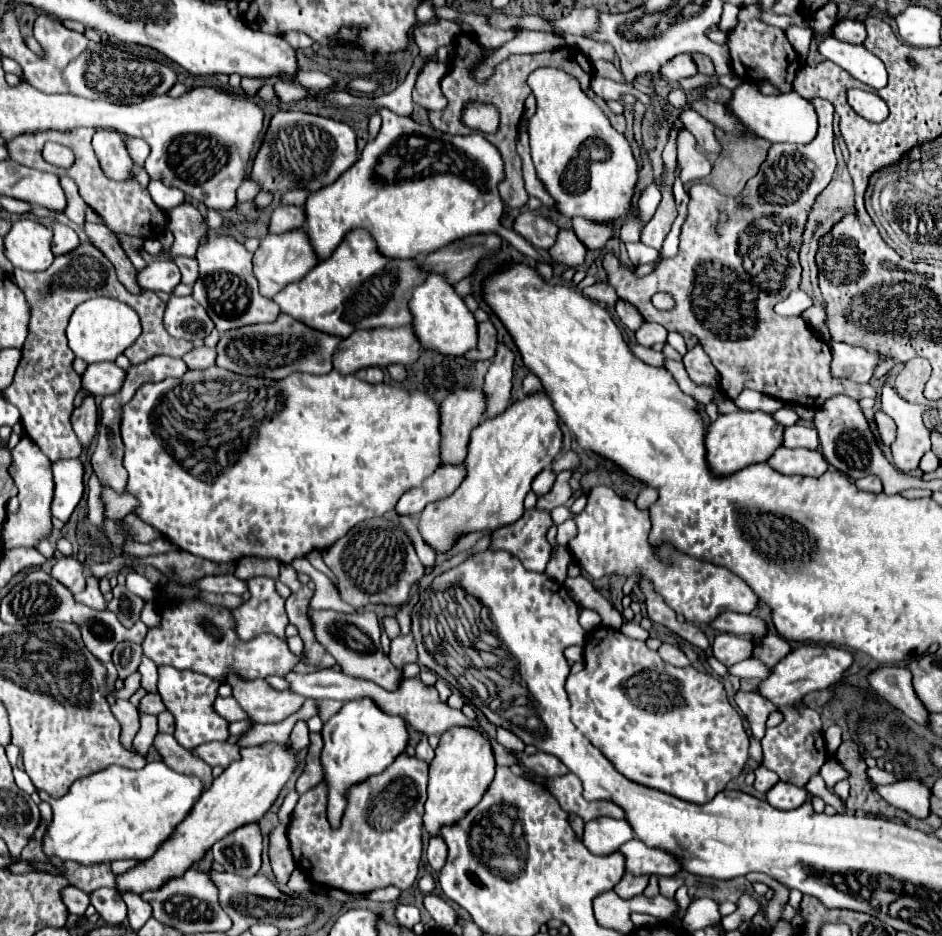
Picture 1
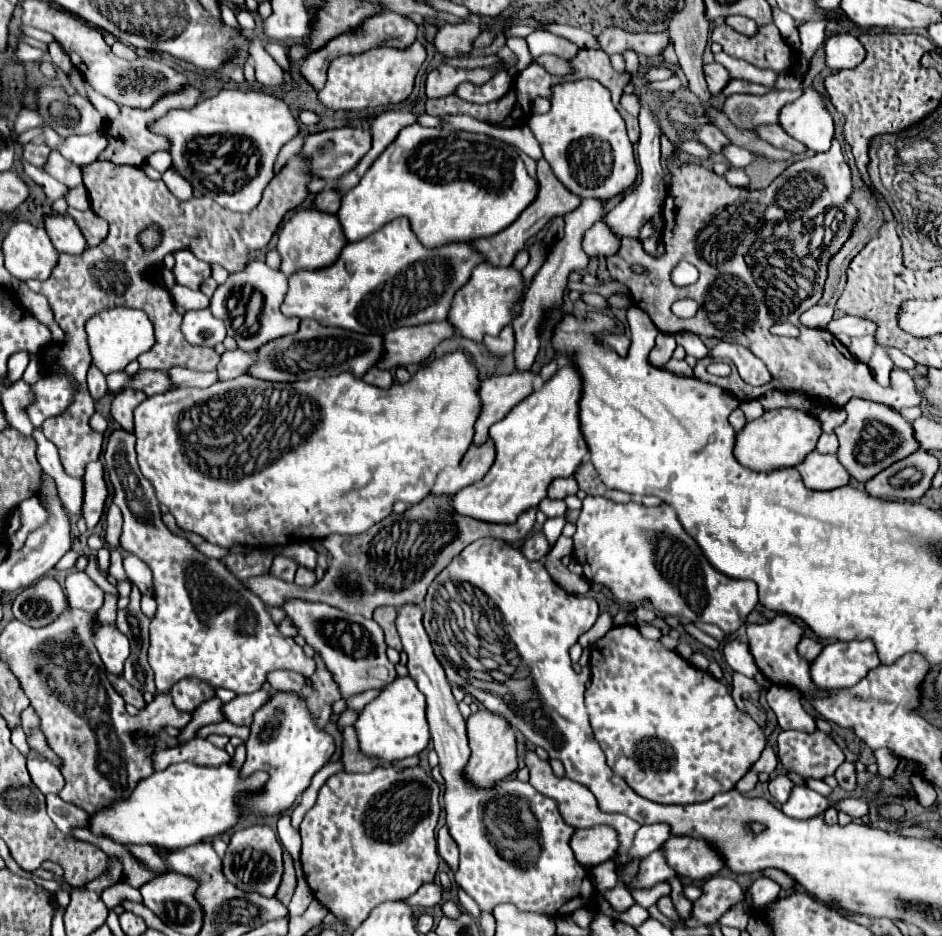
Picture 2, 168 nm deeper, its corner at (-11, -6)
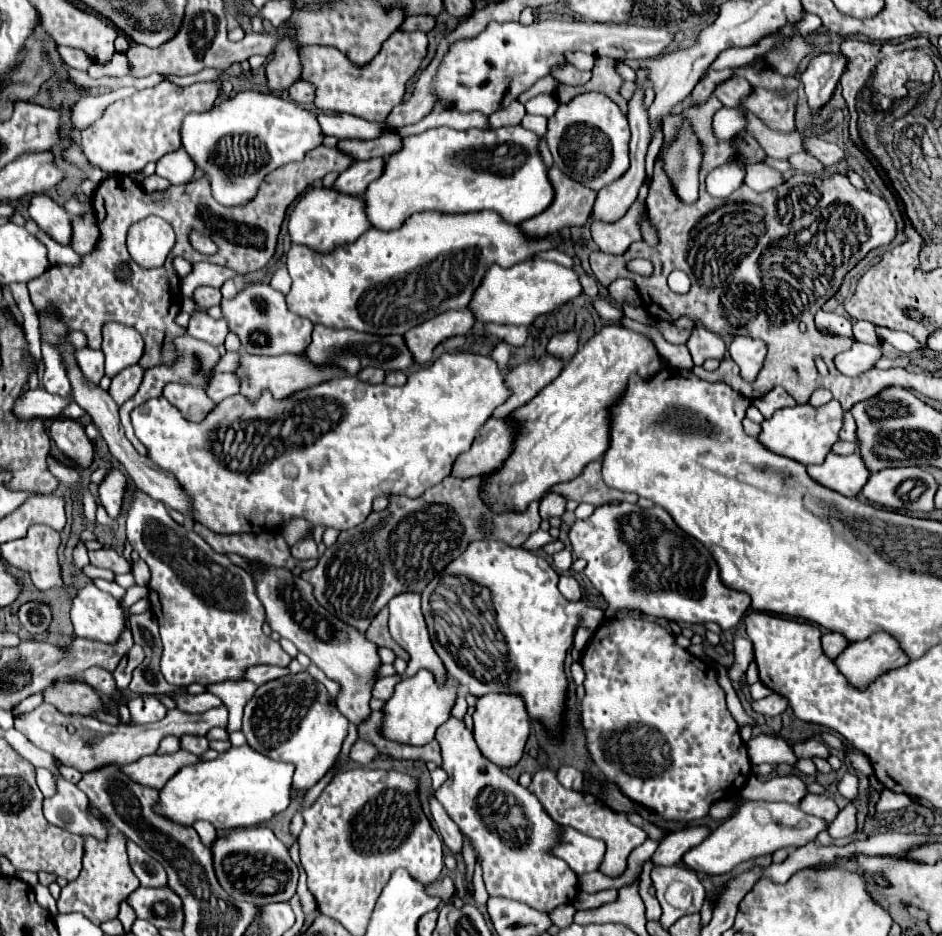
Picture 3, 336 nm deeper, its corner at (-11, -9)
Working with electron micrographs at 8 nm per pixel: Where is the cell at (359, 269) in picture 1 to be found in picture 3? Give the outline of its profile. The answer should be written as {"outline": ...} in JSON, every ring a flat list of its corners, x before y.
{"outline":[[431,211,413,213,399,229,369,229,355,243,343,245,329,255,319,255,293,245,287,253,287,269,293,281,291,291,287,293,287,307,299,317,331,329,355,329,363,333,397,331,399,335,403,335,407,329,421,325,435,315,467,307,467,303,471,301,471,293,479,287,483,273,493,263,511,267,519,261,529,259,537,251,551,249,555,241,557,237,545,237,537,241,527,239,517,225,503,223,497,213,491,211,479,211,471,215,443,215]]}

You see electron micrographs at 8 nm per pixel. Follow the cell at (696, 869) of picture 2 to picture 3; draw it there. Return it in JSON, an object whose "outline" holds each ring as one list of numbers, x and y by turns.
{"outline":[[745,801,739,811,729,817,725,823,721,823,707,841,699,843,697,847,689,849,683,855,683,865,707,875,723,875,733,871,739,863,751,861,761,855,771,855,777,849,783,847,799,847,809,841,815,841,815,837,821,831,827,831,829,825,825,819,805,815,799,811,797,805,789,803,767,803,767,801]]}

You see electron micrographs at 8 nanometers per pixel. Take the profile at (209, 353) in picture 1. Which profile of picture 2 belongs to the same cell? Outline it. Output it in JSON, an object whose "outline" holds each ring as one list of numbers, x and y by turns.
{"outline":[[239,348,231,350,231,352,225,352,221,356,219,366,217,366,219,380,231,380,231,378,237,378,241,374,247,374,253,364,255,364,255,358,249,352,243,352]]}

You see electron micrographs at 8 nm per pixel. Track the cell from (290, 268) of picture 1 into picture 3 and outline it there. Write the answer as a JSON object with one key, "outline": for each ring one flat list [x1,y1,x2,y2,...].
{"outline":[[311,187,295,205,289,215,289,237,293,245,303,245,317,253,331,253,339,245,349,245,369,229,367,217,363,217,363,197,351,197,335,193,335,189]]}

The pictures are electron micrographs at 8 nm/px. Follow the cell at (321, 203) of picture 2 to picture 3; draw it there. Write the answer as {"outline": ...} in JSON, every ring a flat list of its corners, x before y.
{"outline":[[375,157,367,161,357,161,337,177,335,191,343,195,363,195,367,185,381,173,383,173,383,159]]}

